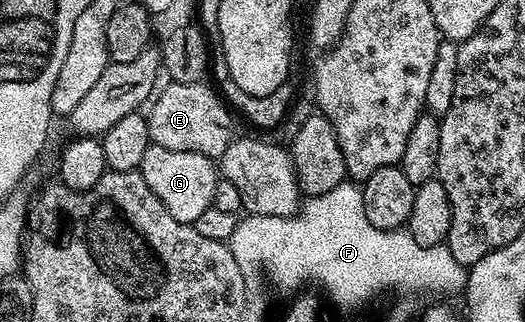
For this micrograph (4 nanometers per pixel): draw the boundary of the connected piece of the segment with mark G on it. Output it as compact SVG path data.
M153 142L148 150L144 150L144 162L140 162L138 171L144 182L148 182L148 190L152 190L152 194L164 202L168 214L185 224L193 224L196 218L200 218L201 212L212 207L220 179L219 169L211 157L199 152L168 150L168 146Z

